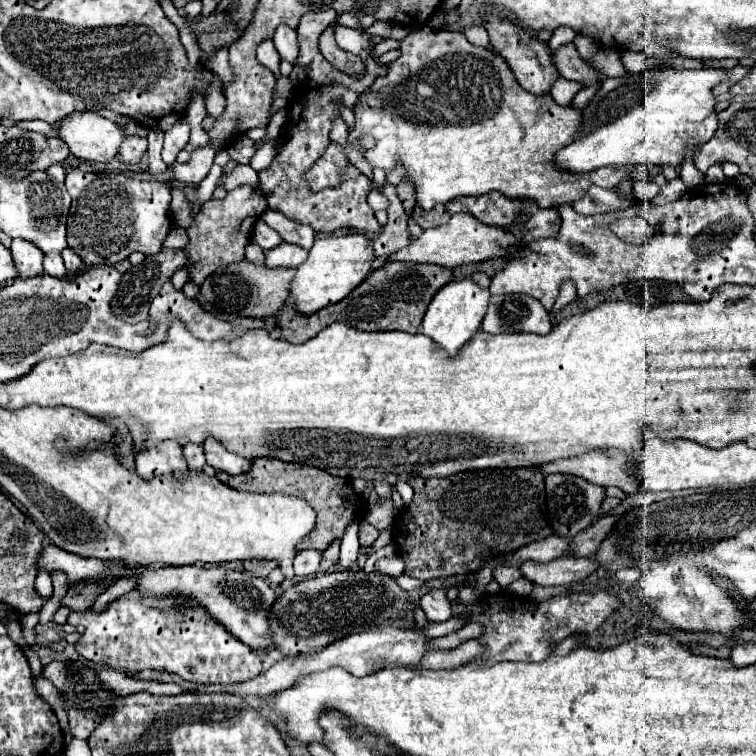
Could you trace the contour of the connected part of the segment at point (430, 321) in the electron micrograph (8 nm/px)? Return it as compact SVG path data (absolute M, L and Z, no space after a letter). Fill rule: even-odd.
M470 278L454 280L454 282L446 284L430 302L430 306L426 310L426 318L422 320L420 332L430 336L442 350L446 350L446 354L450 358L456 358L460 354L460 350L464 348L464 344L480 330L482 318L486 314L488 298L490 298L490 292L480 288L478 284L474 284Z

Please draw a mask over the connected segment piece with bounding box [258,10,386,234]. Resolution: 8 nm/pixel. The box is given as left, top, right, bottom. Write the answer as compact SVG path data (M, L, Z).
M332 10L310 12L310 14L302 16L302 20L300 20L300 24L296 28L298 46L300 46L300 56L298 56L296 64L310 64L310 74L308 74L306 82L300 84L294 90L294 98L288 104L288 122L284 126L284 132L280 134L280 152L278 152L278 156L274 158L270 168L258 172L260 190L264 192L270 210L278 210L286 218L290 218L290 220L294 220L298 224L308 224L316 232L332 234L338 228L354 228L354 230L358 230L362 234L378 234L380 224L366 199L371 188L371 181L357 168L350 166L346 170L342 186L332 188L332 190L326 188L326 190L322 190L318 194L312 194L308 190L306 180L304 180L304 172L318 160L318 156L330 144L328 134L332 130L332 118L340 114L332 106L332 100L338 98L344 106L352 108L356 104L358 94L362 94L372 84L374 76L378 76L378 74L382 74L386 70L386 66L380 66L370 58L370 50L372 50L370 36L366 32L358 32L358 30L346 28L346 26L336 26L336 32L334 32L336 44L342 50L362 58L362 62L366 66L366 74L354 78L354 76L344 74L338 68L334 68L330 62L326 62L326 58L318 50L318 36L330 26L330 22L332 22Z

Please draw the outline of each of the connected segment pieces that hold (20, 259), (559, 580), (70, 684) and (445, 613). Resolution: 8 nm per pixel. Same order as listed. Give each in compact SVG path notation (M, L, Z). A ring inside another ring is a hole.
M14 238L10 252L12 252L14 266L18 270L18 278L32 278L32 276L38 276L44 272L42 270L44 254L30 242L26 242L22 238Z
M554 558L546 564L526 560L520 572L526 580L540 586L566 586L570 582L586 580L598 566L588 558Z
M50 662L46 664L46 668L42 670L42 676L46 680L50 680L58 692L60 698L64 702L64 710L68 714L68 722L70 722L70 730L76 738L88 738L96 726L100 726L108 716L114 714L114 706L112 702L118 700L118 696L104 688L104 684L98 680L98 672L94 666L88 666L86 662Z
M444 590L426 592L420 600L420 606L432 622L446 622L452 618L452 602L446 598Z

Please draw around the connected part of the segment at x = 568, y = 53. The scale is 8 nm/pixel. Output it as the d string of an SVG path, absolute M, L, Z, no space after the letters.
M566 44L566 46L560 46L558 52L552 54L554 58L554 64L558 66L560 74L566 78L566 80L574 80L578 84L582 84L584 88L588 86L594 86L600 82L600 76L594 68L590 68L576 52L574 44Z

